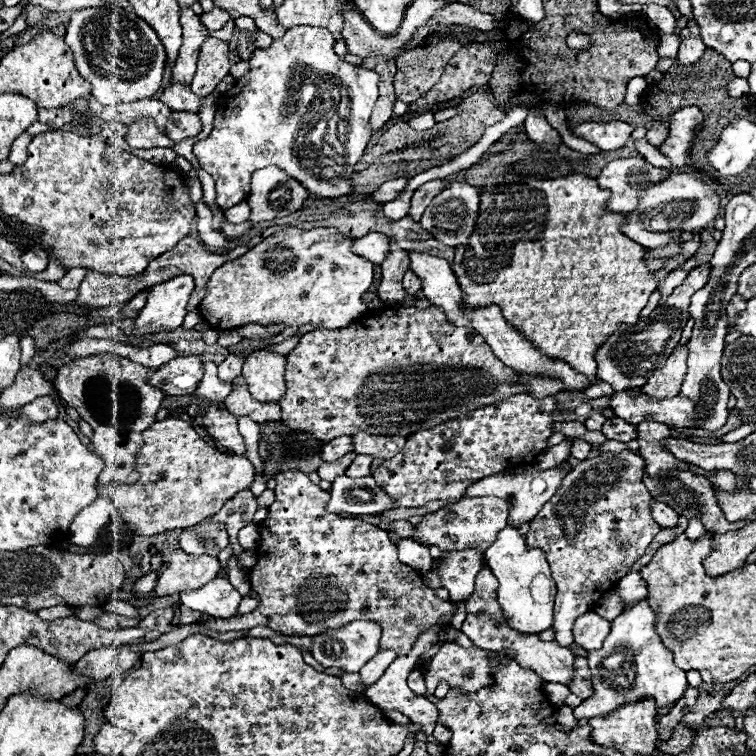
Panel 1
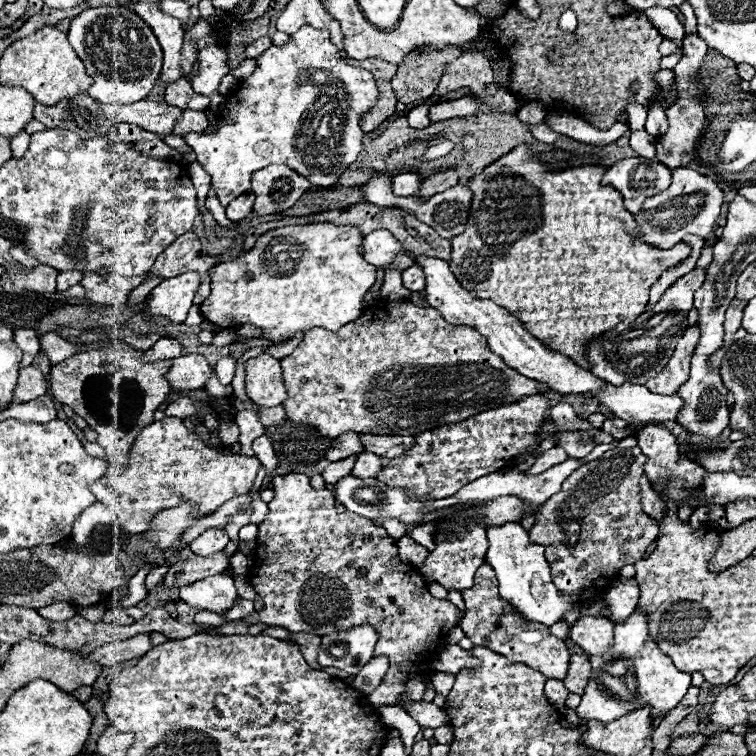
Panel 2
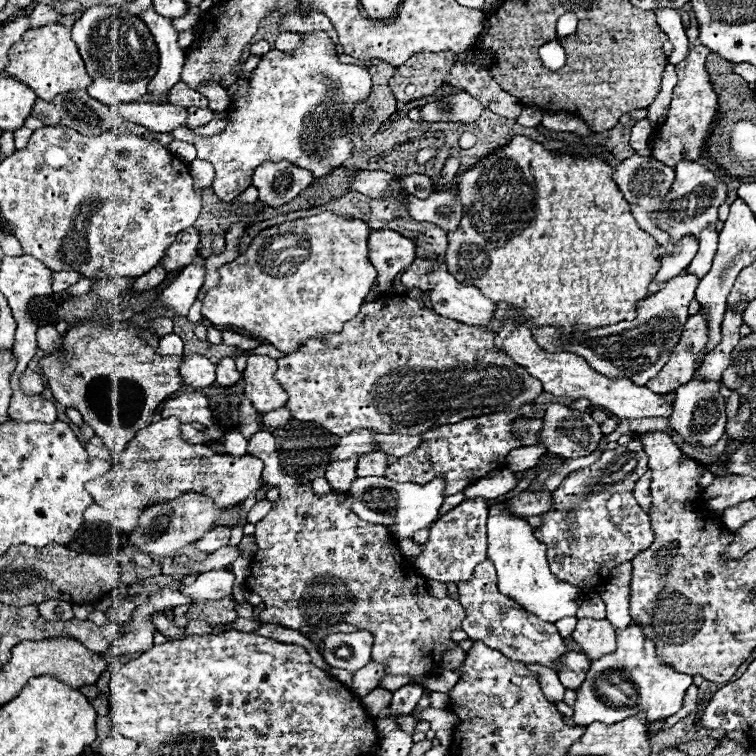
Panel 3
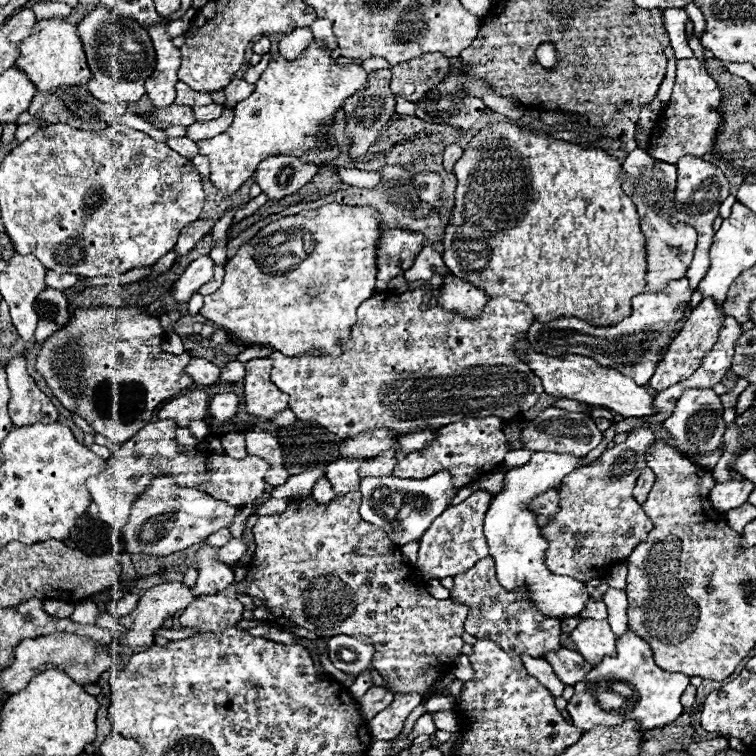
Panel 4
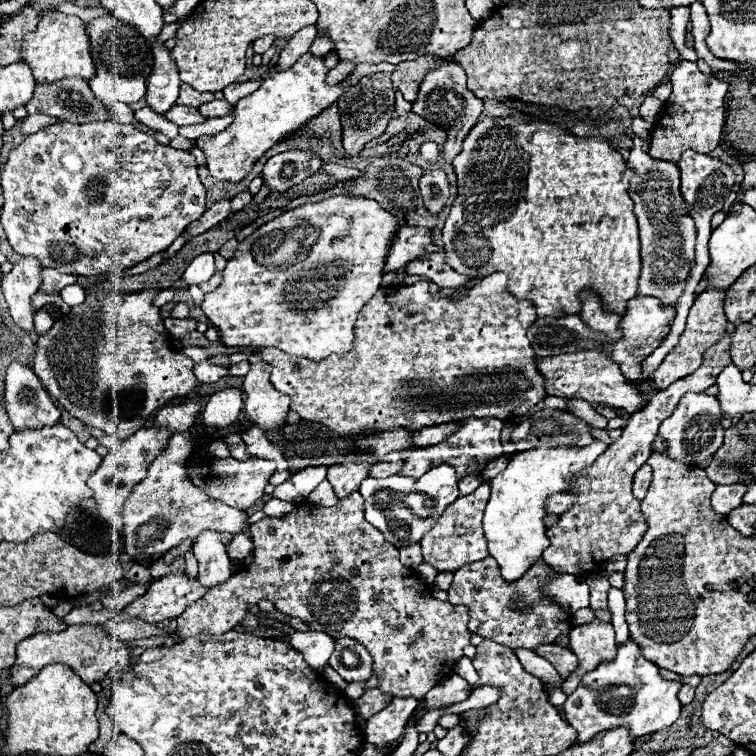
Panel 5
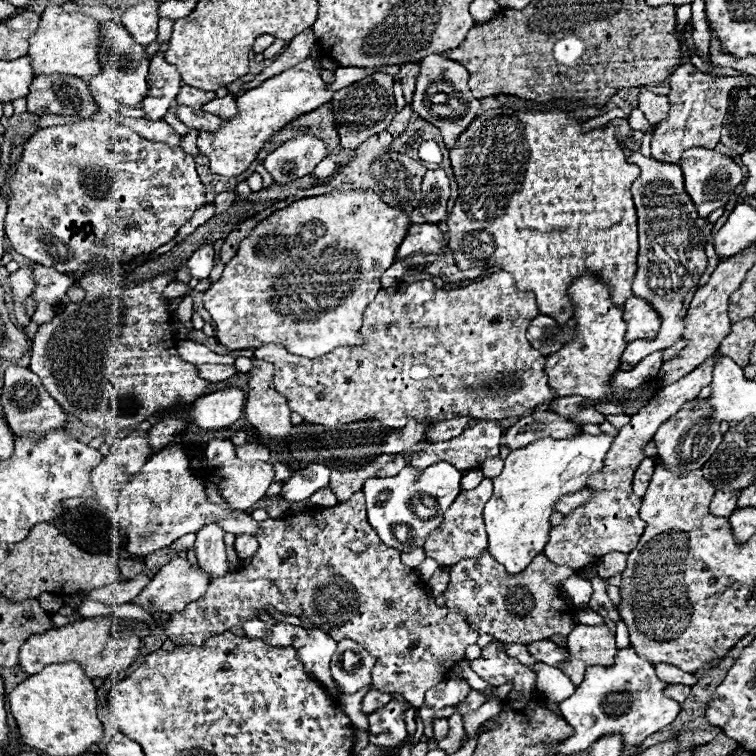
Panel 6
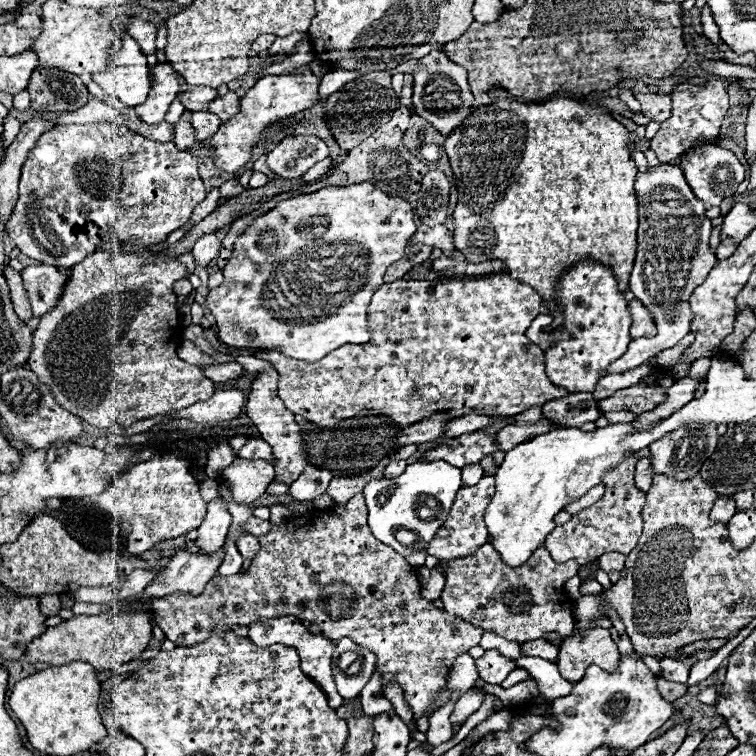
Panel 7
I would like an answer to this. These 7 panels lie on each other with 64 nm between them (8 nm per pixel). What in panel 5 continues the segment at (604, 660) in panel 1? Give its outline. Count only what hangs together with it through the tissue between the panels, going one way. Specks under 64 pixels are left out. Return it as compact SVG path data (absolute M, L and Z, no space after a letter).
M628 638L624 644L618 644L618 656L608 664L586 672L574 694L564 702L564 714L568 722L578 730L576 744L590 740L594 734L618 726L628 726L634 738L658 732L672 726L680 718L682 704L678 692L684 686L680 680L666 680L660 676L660 668L646 660L640 652L640 646Z

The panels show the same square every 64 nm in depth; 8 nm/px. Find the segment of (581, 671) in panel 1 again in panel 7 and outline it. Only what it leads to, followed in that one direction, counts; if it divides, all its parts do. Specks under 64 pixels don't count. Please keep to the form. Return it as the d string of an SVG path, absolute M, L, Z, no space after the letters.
M544 638L532 640L532 642L524 642L522 644L522 652L526 656L538 656L538 658L544 658L548 662L556 662L556 658L558 658L558 646L546 642Z

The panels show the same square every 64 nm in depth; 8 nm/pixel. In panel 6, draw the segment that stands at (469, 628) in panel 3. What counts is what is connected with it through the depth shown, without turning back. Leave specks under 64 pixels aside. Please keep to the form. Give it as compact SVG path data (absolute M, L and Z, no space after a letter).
M484 552L480 558L462 560L450 568L450 584L444 592L448 608L460 608L472 630L490 634L504 644L532 644L548 640L554 634L568 636L574 628L570 606L558 596L558 582L572 576L570 566L556 566L544 554L538 554L530 566L516 576L508 576L504 568Z

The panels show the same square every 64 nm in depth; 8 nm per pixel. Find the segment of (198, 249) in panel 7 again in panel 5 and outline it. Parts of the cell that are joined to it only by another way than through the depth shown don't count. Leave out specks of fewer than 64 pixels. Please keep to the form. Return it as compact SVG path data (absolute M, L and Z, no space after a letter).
M200 254L186 268L180 288L190 288L190 286L198 286L202 282L208 282L214 272L216 272L216 268L214 268L212 254Z

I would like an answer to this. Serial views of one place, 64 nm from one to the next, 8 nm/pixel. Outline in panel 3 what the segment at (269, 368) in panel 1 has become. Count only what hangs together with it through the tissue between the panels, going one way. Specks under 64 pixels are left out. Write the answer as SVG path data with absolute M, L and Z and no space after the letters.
M250 356L244 376L244 394L252 400L254 408L260 414L266 414L270 410L278 410L286 406L286 392L276 384L274 372L278 370L278 364L274 358L268 356Z

